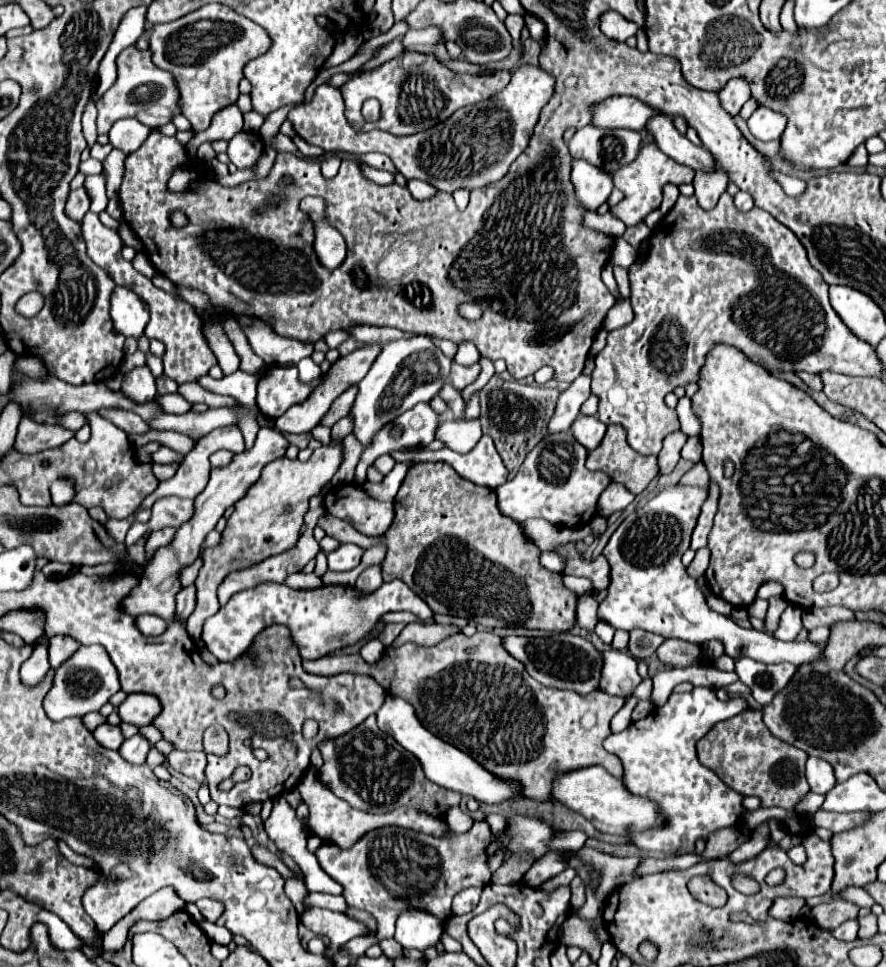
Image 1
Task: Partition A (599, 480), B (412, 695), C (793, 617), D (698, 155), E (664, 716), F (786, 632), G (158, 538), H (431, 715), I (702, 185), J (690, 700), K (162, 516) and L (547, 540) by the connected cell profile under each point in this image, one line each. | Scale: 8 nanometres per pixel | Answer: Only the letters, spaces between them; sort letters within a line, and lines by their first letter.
A
B H
C F
D
E J
G
I
K
L

